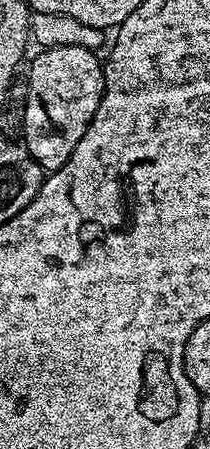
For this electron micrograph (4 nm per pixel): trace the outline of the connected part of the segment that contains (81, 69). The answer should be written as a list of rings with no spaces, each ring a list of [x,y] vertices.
[[[48,47],[34,58],[30,66],[30,83],[26,86],[26,107],[22,110],[22,134],[27,152],[42,165],[43,171],[59,170],[72,156],[72,148],[80,144],[80,136],[88,132],[88,124],[96,116],[96,108],[100,108],[102,93],[106,87],[106,71],[99,56],[88,47]]]

